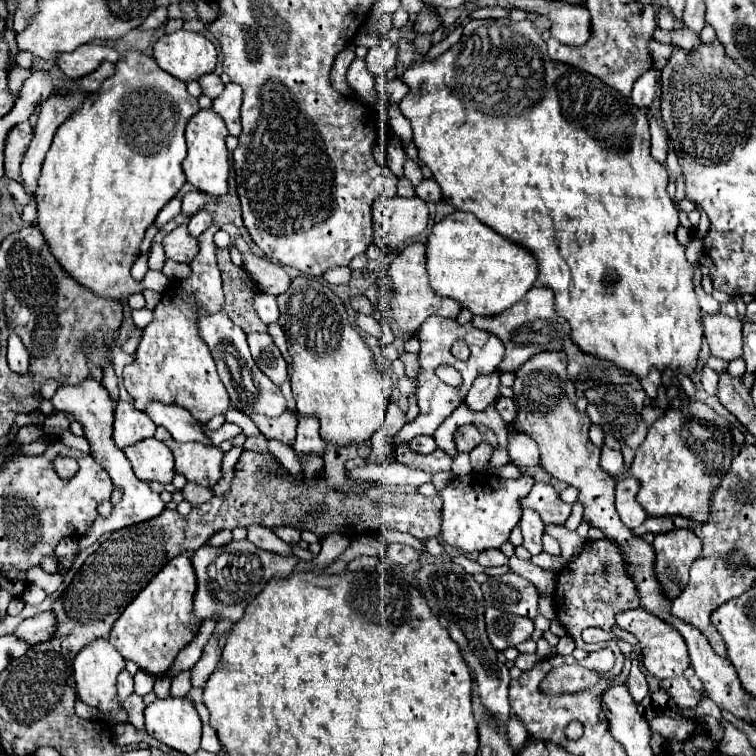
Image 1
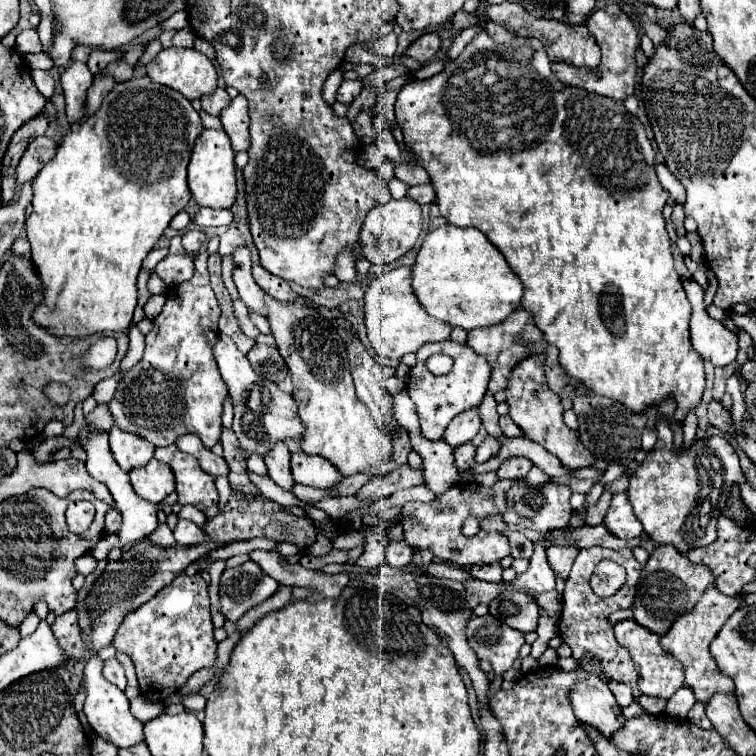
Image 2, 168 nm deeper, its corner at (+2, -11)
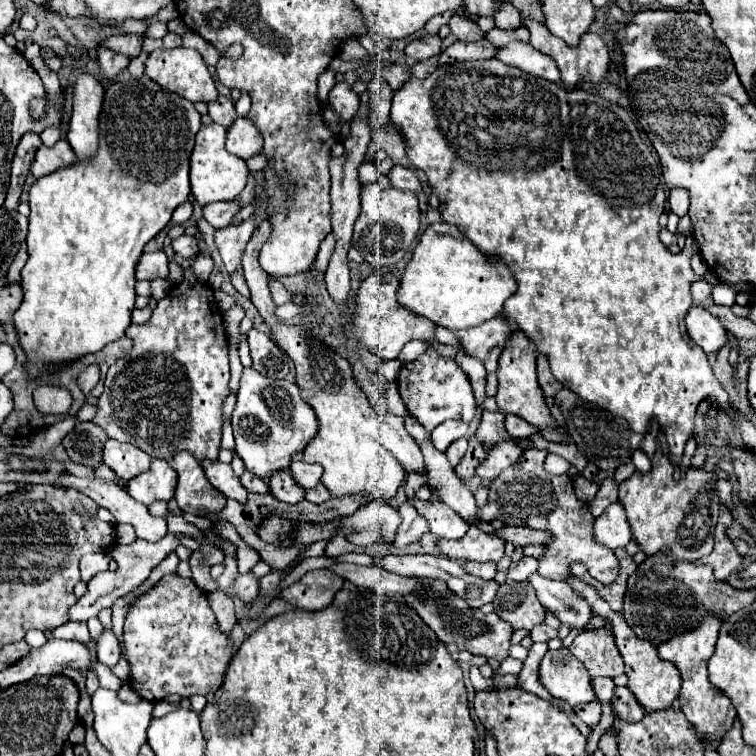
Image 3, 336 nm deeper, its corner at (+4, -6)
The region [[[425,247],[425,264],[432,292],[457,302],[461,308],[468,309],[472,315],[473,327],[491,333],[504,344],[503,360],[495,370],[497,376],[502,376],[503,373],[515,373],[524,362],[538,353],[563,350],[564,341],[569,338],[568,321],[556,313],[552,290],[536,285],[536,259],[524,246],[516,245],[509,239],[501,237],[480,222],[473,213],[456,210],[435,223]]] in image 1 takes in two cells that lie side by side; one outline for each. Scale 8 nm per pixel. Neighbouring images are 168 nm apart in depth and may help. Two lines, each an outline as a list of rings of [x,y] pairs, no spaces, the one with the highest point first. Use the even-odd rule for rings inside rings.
[[[456,210],[436,222],[425,247],[432,292],[457,302],[472,316],[495,316],[511,309],[537,284],[537,263],[532,253],[501,237],[470,212]]]
[[[537,285],[532,287],[521,301],[512,305],[511,309],[506,309],[495,316],[472,316],[471,325],[498,337],[501,344],[504,344],[503,360],[495,370],[497,376],[502,376],[503,373],[515,373],[524,362],[538,353],[563,350],[564,341],[569,338],[568,321],[556,313],[552,290]]]

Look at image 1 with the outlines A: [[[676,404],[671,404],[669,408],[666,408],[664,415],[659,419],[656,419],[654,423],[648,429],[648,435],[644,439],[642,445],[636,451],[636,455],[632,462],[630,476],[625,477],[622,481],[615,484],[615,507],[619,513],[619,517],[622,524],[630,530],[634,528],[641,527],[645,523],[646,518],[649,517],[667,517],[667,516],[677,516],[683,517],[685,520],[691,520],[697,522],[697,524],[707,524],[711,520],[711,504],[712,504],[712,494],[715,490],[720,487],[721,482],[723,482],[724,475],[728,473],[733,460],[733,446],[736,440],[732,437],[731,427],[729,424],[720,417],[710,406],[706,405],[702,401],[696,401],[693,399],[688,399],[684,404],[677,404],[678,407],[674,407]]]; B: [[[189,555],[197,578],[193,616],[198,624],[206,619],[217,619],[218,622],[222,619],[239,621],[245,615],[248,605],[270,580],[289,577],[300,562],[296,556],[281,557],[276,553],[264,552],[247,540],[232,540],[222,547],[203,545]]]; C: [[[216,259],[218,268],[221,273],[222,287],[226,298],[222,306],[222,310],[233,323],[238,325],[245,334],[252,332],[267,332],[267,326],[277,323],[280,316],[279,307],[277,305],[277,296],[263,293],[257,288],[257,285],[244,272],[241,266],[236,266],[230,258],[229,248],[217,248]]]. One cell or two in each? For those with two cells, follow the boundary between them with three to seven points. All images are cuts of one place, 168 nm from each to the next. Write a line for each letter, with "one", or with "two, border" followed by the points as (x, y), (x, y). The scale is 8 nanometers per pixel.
A: two, border (630, 476), (636, 480), (638, 485), (635, 500), (648, 515)
B: one
C: two, border (258, 289), (251, 296), (252, 307), (257, 316), (267, 325)

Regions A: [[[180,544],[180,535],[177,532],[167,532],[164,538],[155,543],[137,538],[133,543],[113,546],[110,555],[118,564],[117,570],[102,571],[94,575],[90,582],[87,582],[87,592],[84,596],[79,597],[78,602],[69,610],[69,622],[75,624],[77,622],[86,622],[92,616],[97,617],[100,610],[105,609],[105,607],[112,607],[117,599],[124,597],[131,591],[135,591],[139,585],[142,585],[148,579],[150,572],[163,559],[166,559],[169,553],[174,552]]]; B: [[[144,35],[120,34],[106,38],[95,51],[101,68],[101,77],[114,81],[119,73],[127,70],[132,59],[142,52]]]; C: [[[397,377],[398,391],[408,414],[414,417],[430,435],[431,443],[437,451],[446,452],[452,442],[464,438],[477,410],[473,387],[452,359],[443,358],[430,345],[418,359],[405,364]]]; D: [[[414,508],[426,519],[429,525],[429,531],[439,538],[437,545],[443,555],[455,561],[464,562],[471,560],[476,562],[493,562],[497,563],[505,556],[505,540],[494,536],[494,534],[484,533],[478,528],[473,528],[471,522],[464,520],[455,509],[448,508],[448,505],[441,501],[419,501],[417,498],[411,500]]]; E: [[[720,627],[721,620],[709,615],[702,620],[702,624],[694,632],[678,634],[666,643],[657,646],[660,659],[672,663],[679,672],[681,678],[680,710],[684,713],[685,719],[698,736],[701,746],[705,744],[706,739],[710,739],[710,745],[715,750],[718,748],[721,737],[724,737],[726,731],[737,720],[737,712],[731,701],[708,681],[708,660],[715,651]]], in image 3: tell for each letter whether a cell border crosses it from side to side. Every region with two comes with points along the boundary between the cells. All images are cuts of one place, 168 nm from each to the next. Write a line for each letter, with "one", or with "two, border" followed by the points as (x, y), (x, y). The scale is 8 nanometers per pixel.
A: one
B: two, border (101, 45), (125, 54), (131, 59)
C: two, border (467, 423), (459, 418), (447, 418), (429, 434)
D: two, border (472, 527), (460, 538), (439, 539)
E: one

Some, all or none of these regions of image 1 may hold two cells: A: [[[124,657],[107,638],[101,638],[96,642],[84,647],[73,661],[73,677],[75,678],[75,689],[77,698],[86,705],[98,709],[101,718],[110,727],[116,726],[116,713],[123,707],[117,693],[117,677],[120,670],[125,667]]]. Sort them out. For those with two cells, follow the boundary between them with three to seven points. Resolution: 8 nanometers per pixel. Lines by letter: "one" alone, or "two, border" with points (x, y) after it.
A: one

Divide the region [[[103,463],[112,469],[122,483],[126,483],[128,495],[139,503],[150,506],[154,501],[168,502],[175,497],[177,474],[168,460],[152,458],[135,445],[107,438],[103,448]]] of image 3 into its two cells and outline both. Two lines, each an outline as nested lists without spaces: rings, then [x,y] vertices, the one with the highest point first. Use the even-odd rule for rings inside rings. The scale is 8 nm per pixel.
[[[109,438],[104,444],[103,463],[112,469],[122,483],[148,471],[152,460],[150,455],[144,454],[135,445],[118,443]]]
[[[153,458],[148,471],[126,482],[128,495],[147,506],[154,501],[170,501],[175,497],[176,487],[176,471],[168,460],[158,458]]]

